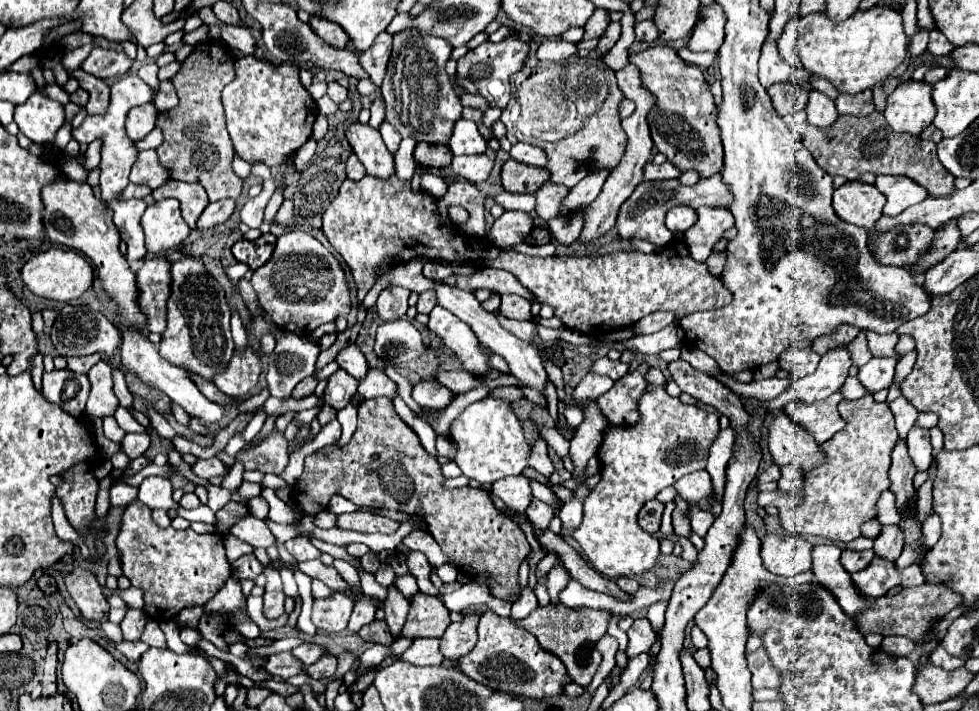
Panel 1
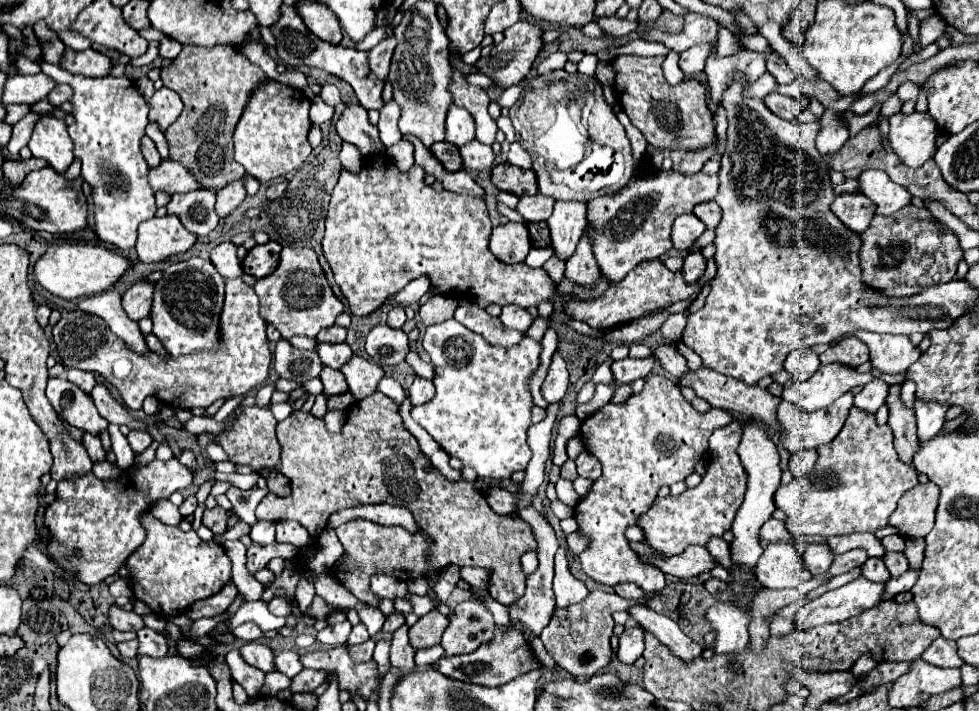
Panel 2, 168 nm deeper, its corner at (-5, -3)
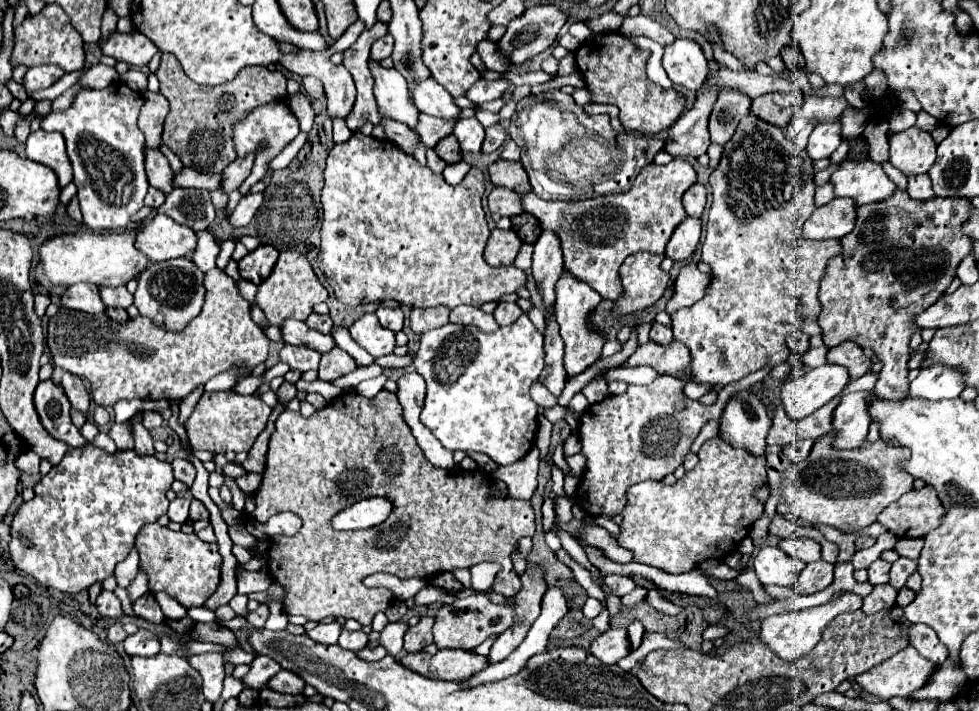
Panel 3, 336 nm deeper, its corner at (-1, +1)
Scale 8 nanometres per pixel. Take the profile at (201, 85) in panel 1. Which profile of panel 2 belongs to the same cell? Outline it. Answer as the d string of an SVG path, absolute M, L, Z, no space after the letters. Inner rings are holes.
M185 46L169 66L161 68L161 80L183 100L181 116L167 128L171 160L183 164L205 188L219 190L243 178L245 170L233 160L233 130L245 110L251 92L265 82L265 72L251 64L241 50L227 46L197 48Z

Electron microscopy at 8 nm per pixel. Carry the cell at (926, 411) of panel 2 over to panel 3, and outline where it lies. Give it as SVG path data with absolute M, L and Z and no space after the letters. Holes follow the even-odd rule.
M929 366L911 382L909 396L917 400L945 400L957 398L963 388L961 372L945 366Z

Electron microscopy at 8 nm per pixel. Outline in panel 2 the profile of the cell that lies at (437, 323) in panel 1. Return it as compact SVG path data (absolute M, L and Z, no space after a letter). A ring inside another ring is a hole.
M451 318L425 330L423 348L435 366L435 396L431 402L415 406L413 418L449 456L475 468L479 476L509 478L513 472L525 470L531 460L527 444L533 408L529 380L539 366L541 342L523 334L517 348L497 348Z

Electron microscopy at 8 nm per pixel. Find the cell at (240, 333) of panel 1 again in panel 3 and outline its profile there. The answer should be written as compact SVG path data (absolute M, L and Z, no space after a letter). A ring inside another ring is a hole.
M207 230L197 232L197 236L199 236L199 244L197 244L197 254L193 256L193 262L197 264L197 268L206 273L216 268L216 260L219 256L219 250L221 250L221 244Z

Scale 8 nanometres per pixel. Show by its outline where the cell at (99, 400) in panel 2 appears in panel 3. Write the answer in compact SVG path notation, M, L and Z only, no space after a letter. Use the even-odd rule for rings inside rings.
M137 412L131 420L129 420L129 428L131 428L131 434L133 434L133 440L135 440L135 450L139 454L153 454L155 448L153 448L153 438L151 438L151 432L141 424L141 418L143 418L143 412Z

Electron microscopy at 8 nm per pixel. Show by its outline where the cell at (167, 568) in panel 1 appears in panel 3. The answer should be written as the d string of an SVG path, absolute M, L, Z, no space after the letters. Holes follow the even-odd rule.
M157 522L145 524L137 534L135 548L141 556L141 570L149 578L149 592L165 592L185 608L203 606L203 602L215 592L219 584L221 554L217 544L203 542L197 534L173 532Z

